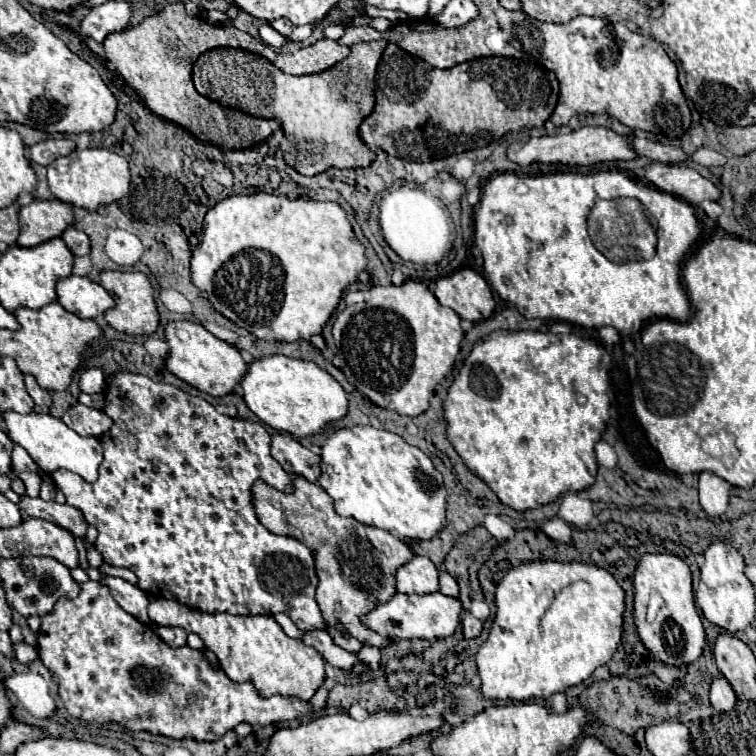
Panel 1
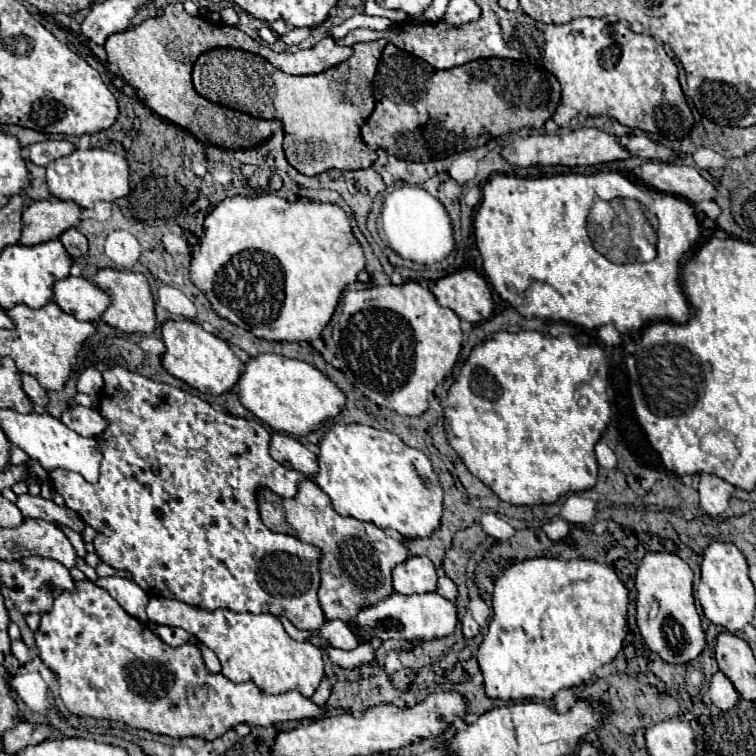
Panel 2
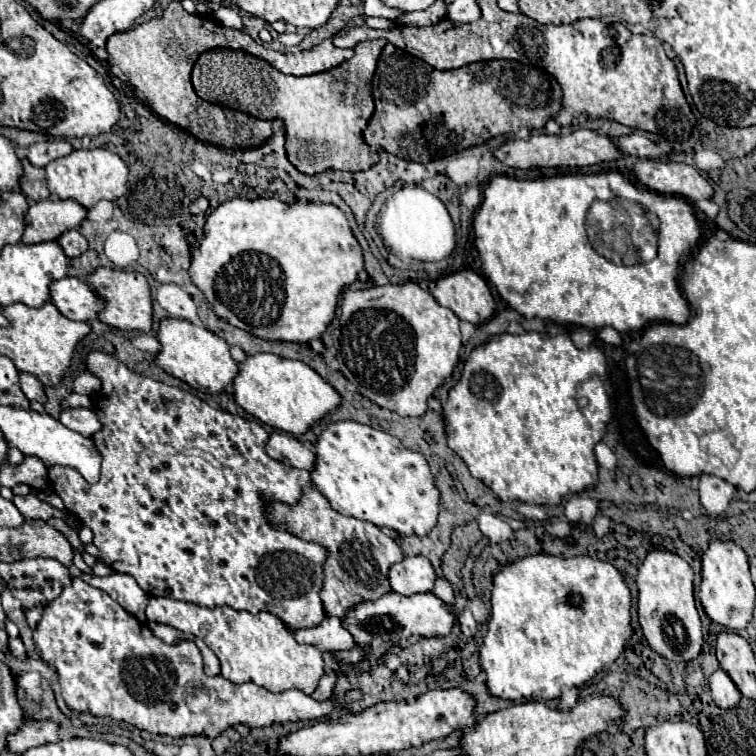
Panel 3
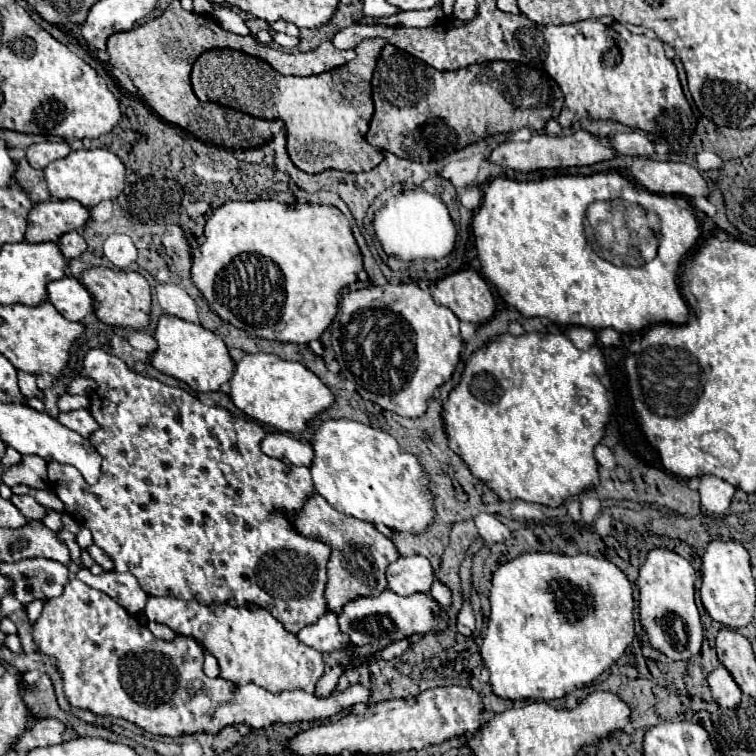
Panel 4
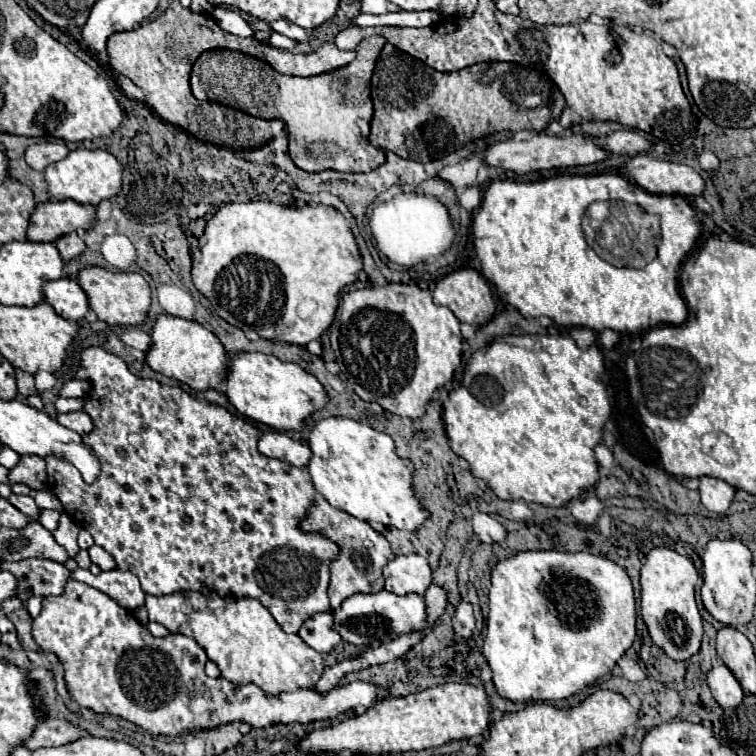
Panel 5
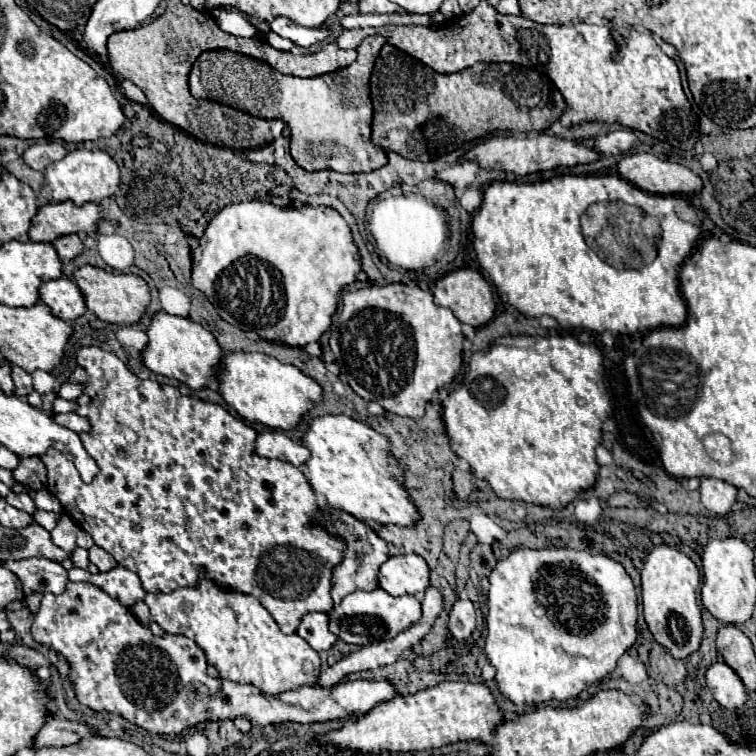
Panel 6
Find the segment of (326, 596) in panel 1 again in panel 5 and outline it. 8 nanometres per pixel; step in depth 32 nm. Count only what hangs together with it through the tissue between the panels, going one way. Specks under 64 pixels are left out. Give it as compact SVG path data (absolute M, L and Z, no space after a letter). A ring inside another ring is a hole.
M318 498L314 502L314 508L310 508L310 516L302 520L302 530L304 532L322 532L328 540L334 540L342 552L338 552L338 560L330 564L330 608L340 608L342 600L350 598L354 592L362 594L374 594L384 590L382 584L382 568L394 558L394 552L390 548L390 542L376 532L368 522L362 522L346 512L340 512L332 508L324 498Z

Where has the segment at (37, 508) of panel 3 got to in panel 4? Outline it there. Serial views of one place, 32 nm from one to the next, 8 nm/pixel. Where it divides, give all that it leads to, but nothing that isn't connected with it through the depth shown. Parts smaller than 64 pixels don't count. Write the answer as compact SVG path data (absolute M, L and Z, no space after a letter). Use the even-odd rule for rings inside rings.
M12 496L10 502L12 502L28 520L42 520L42 518L46 516L46 512L48 512L48 508L42 506L42 504L38 504L36 498L32 498L32 496Z

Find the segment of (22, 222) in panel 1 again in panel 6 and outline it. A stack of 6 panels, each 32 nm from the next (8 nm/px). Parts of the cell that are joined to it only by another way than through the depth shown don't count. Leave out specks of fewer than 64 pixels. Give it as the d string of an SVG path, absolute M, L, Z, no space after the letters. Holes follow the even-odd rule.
M72 200L44 204L30 224L32 242L54 242L64 234L92 234L100 220L98 204L76 206Z

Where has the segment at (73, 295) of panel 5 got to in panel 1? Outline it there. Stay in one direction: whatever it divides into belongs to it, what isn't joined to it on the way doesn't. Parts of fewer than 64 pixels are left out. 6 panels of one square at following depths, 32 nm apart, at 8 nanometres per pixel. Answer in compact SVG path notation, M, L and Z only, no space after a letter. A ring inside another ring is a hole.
M68 276L56 284L58 302L80 318L100 320L114 306L114 298L94 280L84 276Z

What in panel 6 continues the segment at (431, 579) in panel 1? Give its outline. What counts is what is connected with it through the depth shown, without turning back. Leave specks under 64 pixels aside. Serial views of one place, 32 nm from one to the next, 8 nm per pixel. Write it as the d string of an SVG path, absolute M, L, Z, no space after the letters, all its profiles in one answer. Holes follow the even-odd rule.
M418 554L392 556L380 568L380 588L392 596L424 594L430 586L430 568Z

